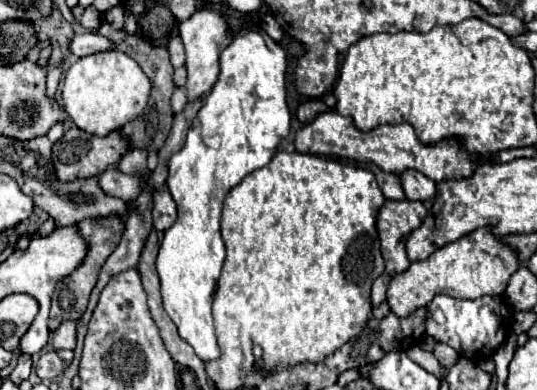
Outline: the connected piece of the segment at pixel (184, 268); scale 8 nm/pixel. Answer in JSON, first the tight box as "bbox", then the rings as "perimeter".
{"bbox":[157,29,291,361],"perimeter":[[[241,29],[233,37],[233,41],[221,51],[219,65],[219,79],[211,93],[205,97],[197,117],[193,119],[187,131],[185,145],[177,153],[173,153],[169,161],[167,187],[177,203],[179,217],[175,225],[165,231],[165,239],[157,255],[157,273],[161,277],[161,295],[165,311],[177,325],[179,335],[193,347],[197,357],[203,361],[213,361],[221,355],[213,329],[211,301],[225,261],[225,245],[219,233],[225,191],[229,191],[229,187],[235,187],[247,173],[265,167],[275,155],[275,149],[281,139],[289,135],[291,127],[291,113],[285,99],[285,51],[263,29]]]}

